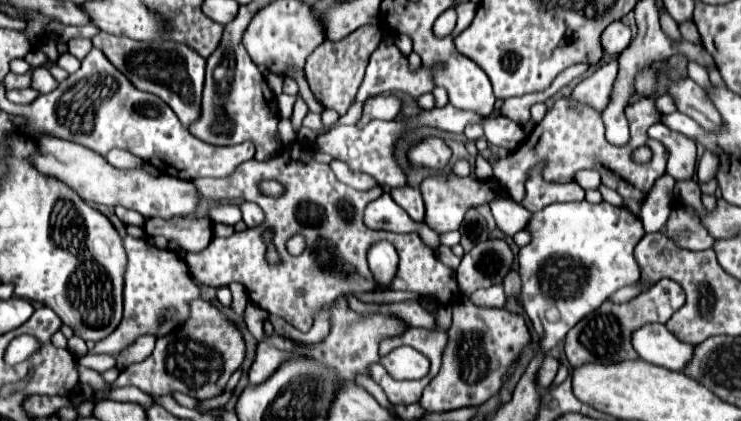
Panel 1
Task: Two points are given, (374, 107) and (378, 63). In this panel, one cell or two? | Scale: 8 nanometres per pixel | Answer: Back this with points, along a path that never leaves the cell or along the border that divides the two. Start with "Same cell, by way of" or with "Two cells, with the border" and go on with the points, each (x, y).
Two cells, with the border (355, 126), (356, 123), (361, 119), (362, 107), (367, 98), (370, 98), (371, 96), (389, 95), (394, 93)

